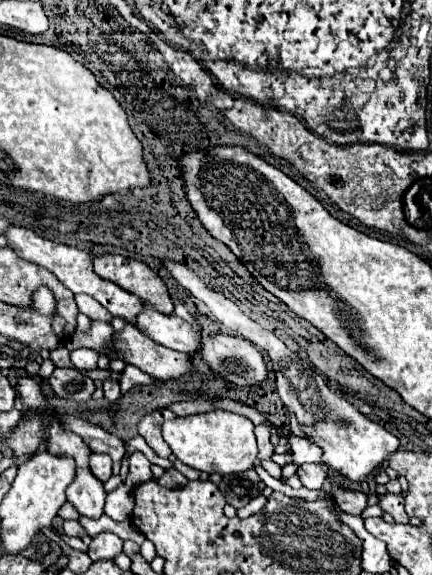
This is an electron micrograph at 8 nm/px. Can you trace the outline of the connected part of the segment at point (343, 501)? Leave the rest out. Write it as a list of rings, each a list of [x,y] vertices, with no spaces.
[[[330,478],[330,492],[332,496],[336,498],[336,504],[342,512],[346,514],[352,514],[352,516],[360,516],[362,510],[368,506],[366,504],[366,494],[362,492],[354,492],[354,490],[348,490],[348,488],[338,488],[338,484],[334,484],[334,480]]]

